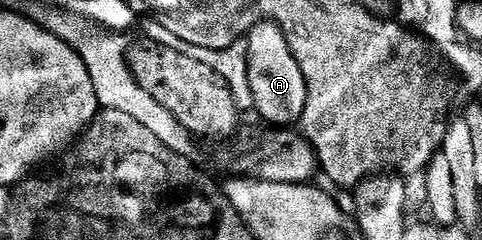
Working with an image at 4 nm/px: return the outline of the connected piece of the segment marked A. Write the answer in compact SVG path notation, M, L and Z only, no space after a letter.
M262 22L260 24L256 24L252 30L249 32L247 37L247 45L249 44L249 49L245 52L245 76L249 79L249 92L253 95L253 108L258 112L259 115L262 116L263 119L266 120L266 125L269 126L293 126L300 121L301 115L303 114L303 110L307 106L307 82L303 78L303 70L299 70L299 62L295 62L295 54L291 54L291 46L287 42L287 38L283 34L281 30L279 30L279 26L272 22Z

